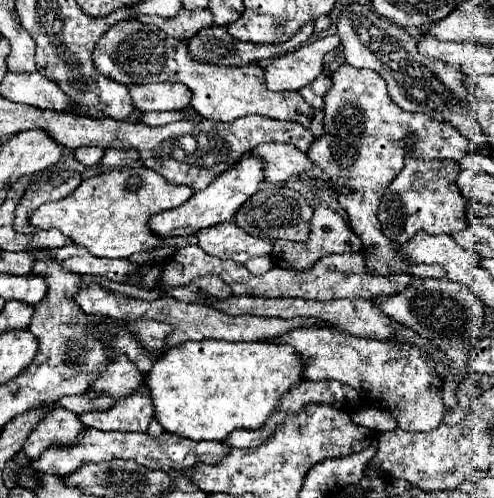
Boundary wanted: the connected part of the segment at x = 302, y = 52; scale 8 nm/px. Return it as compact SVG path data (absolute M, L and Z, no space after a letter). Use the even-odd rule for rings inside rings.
M336 35L316 39L288 51L276 59L270 59L264 67L264 79L270 91L298 91L304 85L312 83L320 75L322 57L328 51L340 47L340 39Z

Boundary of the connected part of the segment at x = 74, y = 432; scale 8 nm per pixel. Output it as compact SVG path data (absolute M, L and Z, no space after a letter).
M54 407L24 443L24 453L34 461L48 447L74 447L88 427L80 423L80 415Z

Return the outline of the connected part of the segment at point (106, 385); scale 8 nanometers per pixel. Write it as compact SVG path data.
M122 355L114 359L114 367L108 367L96 383L88 389L90 393L108 393L112 397L124 397L130 395L140 383L144 375Z

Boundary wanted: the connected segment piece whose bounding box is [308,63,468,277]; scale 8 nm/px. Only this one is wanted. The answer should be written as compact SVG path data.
M342 63L338 67L338 71L332 73L332 89L324 97L324 135L312 143L312 147L308 149L308 157L322 169L322 173L328 177L330 183L336 183L338 187L352 187L352 191L348 195L340 195L338 203L342 209L346 209L352 230L364 241L364 247L370 249L370 251L364 251L370 271L380 273L380 275L410 273L410 275L418 275L418 277L440 277L444 271L438 265L414 265L412 267L408 261L404 261L402 255L396 251L398 247L384 237L378 217L376 217L378 203L380 203L380 197L382 197L386 185L390 185L392 179L404 167L404 163L402 163L404 149L398 147L396 141L400 141L408 133L416 133L416 137L418 137L418 141L414 145L414 155L418 159L426 159L426 161L430 161L430 159L462 159L468 153L468 139L464 139L464 135L460 135L450 123L434 121L424 113L402 111L396 103L392 103L392 99L386 91L386 83L378 73L374 73L370 69L354 69L352 65Z

